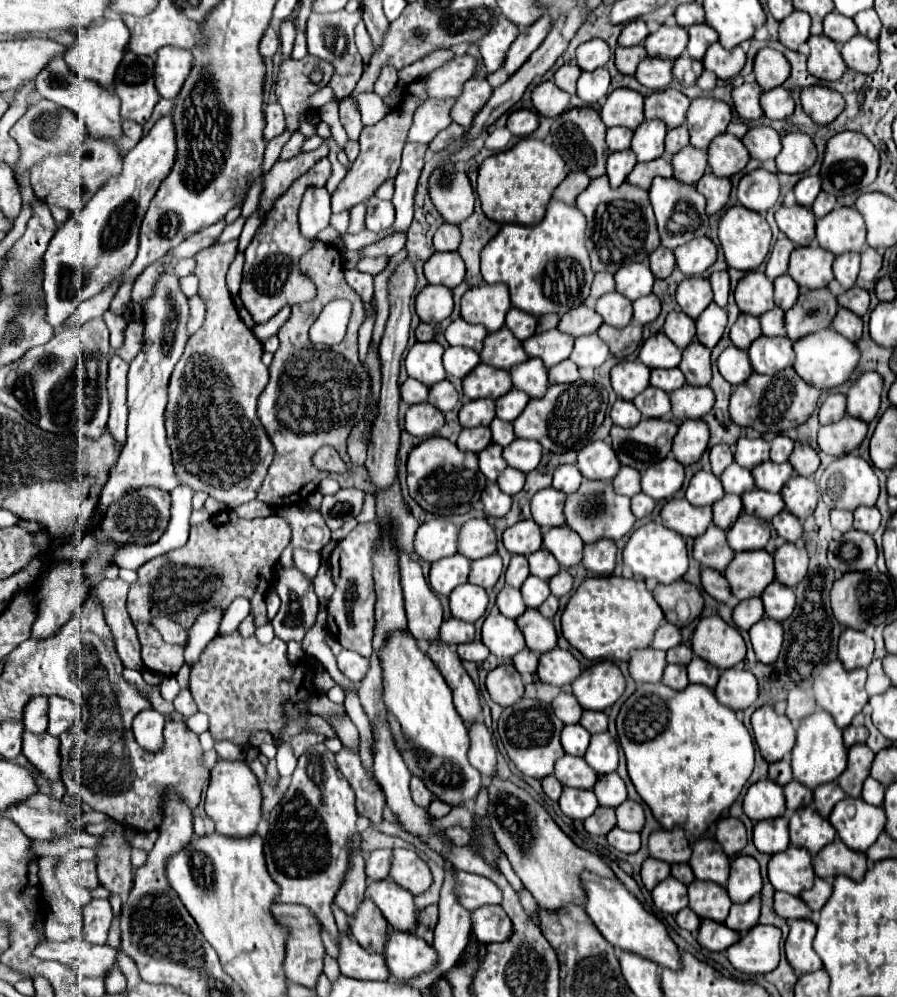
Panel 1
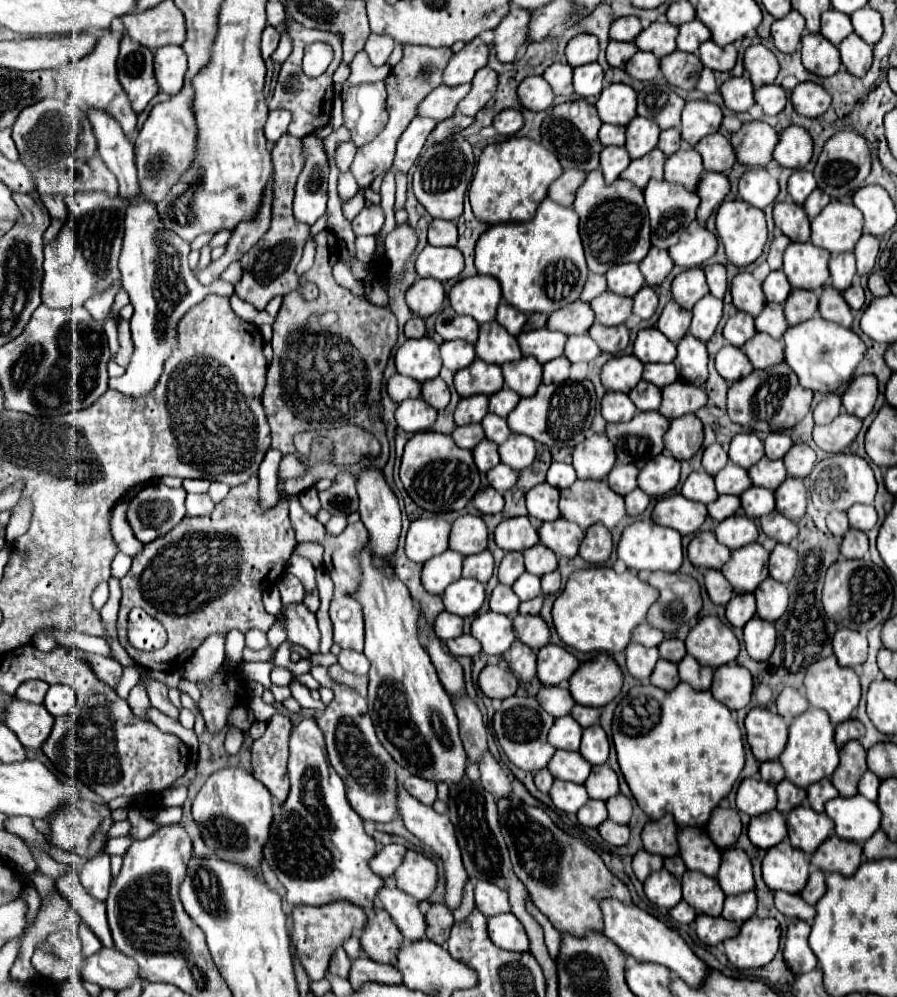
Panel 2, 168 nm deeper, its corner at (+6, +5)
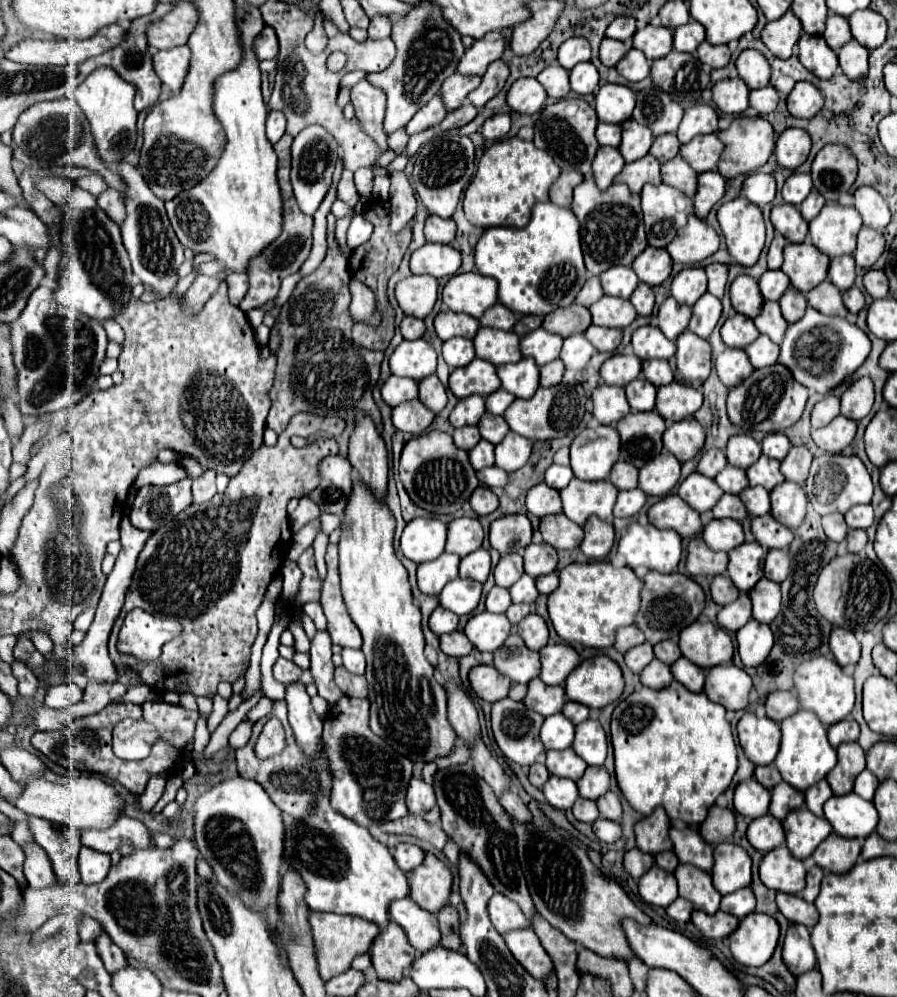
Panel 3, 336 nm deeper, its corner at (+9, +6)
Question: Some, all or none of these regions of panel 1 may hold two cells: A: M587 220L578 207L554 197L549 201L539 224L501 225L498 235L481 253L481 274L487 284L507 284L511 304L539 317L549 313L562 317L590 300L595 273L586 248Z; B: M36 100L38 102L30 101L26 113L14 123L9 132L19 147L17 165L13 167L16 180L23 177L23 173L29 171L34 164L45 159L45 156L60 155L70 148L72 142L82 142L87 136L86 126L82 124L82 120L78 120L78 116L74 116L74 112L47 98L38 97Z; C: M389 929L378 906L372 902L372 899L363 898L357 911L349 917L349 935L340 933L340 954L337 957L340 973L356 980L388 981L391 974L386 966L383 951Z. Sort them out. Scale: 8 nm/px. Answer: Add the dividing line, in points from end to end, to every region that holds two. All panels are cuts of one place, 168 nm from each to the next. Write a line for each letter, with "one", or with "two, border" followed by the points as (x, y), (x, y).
A: one
B: one
C: two, border (350, 934), (352, 938), (366, 949), (382, 954)

